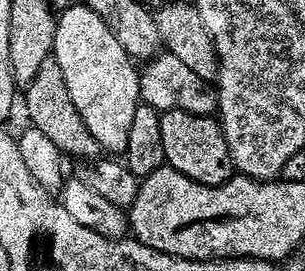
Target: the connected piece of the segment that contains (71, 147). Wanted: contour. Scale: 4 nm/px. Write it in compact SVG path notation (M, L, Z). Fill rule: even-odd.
M53 56L44 59L40 71L36 71L35 77L32 78L32 83L24 86L24 93L26 93L26 113L30 116L29 124L35 129L44 131L44 135L48 135L48 139L52 139L52 143L56 143L56 147L62 154L67 158L94 156L97 158L99 156L100 150L96 139L92 139L92 131L88 131L88 127L84 127L84 119L80 119L80 111L76 111L76 103L72 103L68 83L64 83L64 71L60 71L60 63L56 63Z

